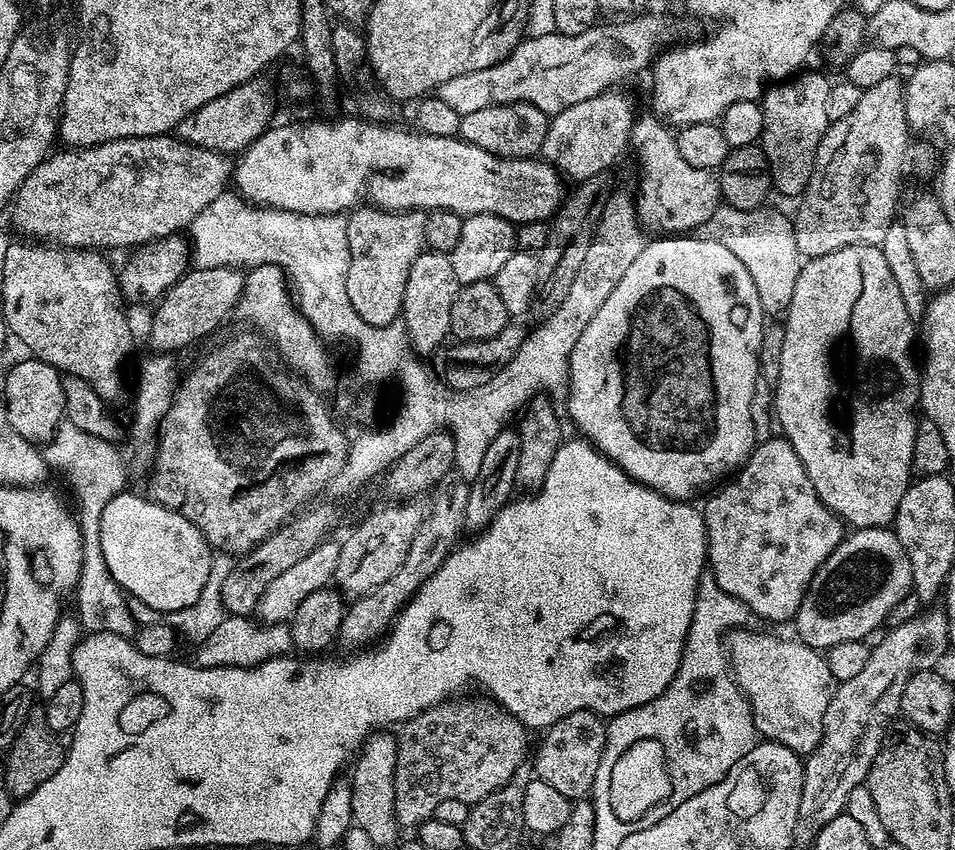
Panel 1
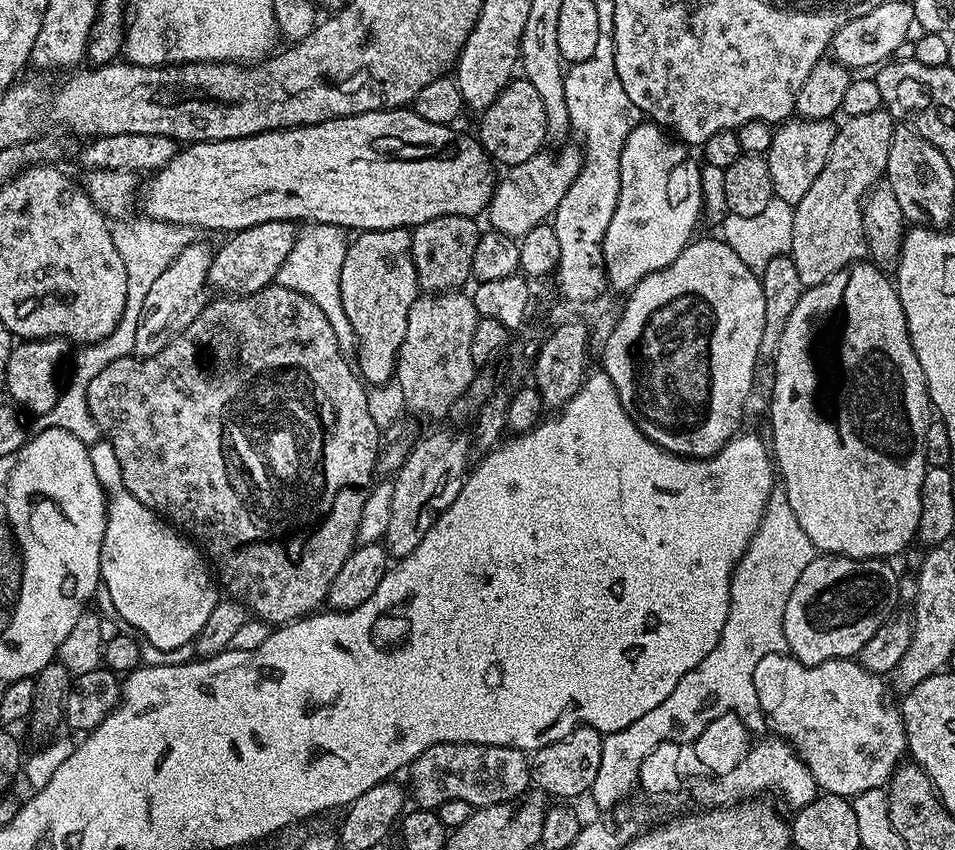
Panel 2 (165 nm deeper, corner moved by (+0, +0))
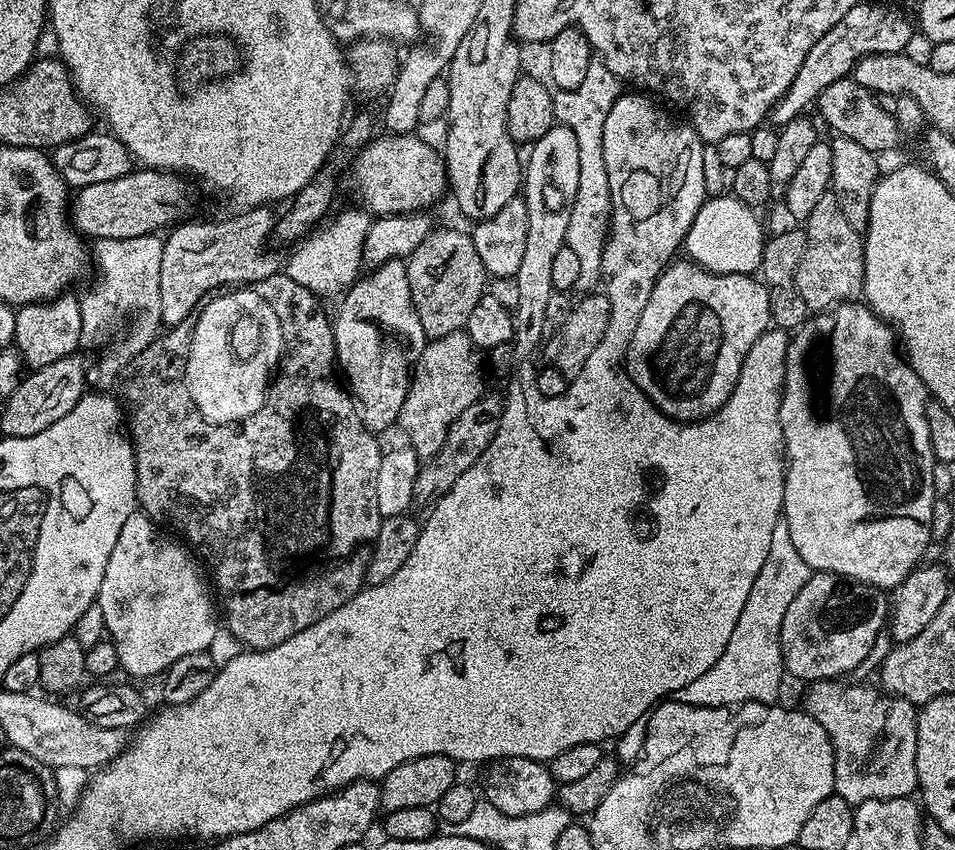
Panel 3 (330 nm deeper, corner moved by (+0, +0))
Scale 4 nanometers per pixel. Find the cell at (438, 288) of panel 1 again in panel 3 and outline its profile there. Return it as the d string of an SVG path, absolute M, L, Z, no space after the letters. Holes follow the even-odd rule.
M464 330L451 332L445 336L437 336L425 343L422 354L416 359L410 373L408 393L402 402L398 421L399 427L404 427L404 432L408 435L407 443L416 451L417 456L431 458L438 455L446 442L446 434L452 423L458 418L458 414L462 414L462 410L466 410L466 406L470 406L474 401L480 399L485 391L484 378L486 379L486 372L482 367L481 357L479 360L476 355L478 355L478 349L472 343L467 331Z

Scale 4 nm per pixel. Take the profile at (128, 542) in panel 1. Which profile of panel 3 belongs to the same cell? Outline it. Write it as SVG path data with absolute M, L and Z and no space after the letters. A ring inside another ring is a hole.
M133 514L126 518L110 562L106 562L106 578L102 578L98 597L107 635L118 650L120 668L132 676L159 677L178 658L207 652L212 619L216 612L218 616L209 581L206 576L204 581L193 553L156 528L157 521L150 516Z

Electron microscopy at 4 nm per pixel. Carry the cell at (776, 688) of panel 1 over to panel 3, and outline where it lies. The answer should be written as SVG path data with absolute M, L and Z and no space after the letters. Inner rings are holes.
M843 679L835 680L818 680L807 685L808 693L804 696L803 711L813 716L826 730L829 740L833 746L834 756L834 786L836 787L835 795L846 798L846 802L853 806L866 802L867 800L885 800L886 798L902 798L903 796L911 797L918 788L918 770L916 769L916 714L917 705L911 704L908 700L902 700L899 696L889 696L887 692L879 687L867 688L864 684L844 685Z

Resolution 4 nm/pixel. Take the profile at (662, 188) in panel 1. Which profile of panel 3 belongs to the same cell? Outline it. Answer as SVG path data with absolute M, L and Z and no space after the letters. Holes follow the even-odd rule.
M594 58L586 69L586 78L582 86L574 90L556 90L552 93L554 114L557 121L570 130L574 130L574 139L578 142L578 194L568 206L569 222L566 224L565 245L574 250L578 263L582 265L579 287L592 290L600 280L602 250L608 238L612 199L610 198L610 177L606 174L606 161L602 154L602 132L606 130L606 118L610 108L622 95L622 82L604 65L604 61Z

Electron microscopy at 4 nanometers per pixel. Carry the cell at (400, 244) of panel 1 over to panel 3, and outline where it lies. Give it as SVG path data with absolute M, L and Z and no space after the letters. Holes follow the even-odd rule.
M398 259L386 260L375 265L371 270L365 271L356 283L343 293L342 299L344 301L341 302L336 316L334 312L332 326L336 343L336 364L339 371L340 368L344 371L343 379L358 405L361 420L369 432L380 434L383 428L395 425L399 421L402 402L408 393L410 373L426 343L422 322L418 322L418 314L412 305L407 263Z

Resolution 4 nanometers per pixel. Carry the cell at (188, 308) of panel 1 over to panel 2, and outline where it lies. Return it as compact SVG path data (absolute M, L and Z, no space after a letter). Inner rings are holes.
M275 220L274 222L259 223L258 226L233 233L220 248L216 248L208 271L209 285L228 296L252 295L260 292L275 281L278 270L290 254L290 249L296 241L297 227L293 221Z

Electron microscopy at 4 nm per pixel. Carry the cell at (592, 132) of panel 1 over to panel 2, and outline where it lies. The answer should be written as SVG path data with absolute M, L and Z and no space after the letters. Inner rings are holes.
M572 142L565 143L561 152L541 150L534 158L526 158L526 162L511 165L505 176L499 177L496 189L492 192L492 200L486 209L486 217L490 220L489 227L519 240L529 233L536 225L545 223L552 215L566 190L570 190L570 182L578 178L578 170L584 161L583 151Z

